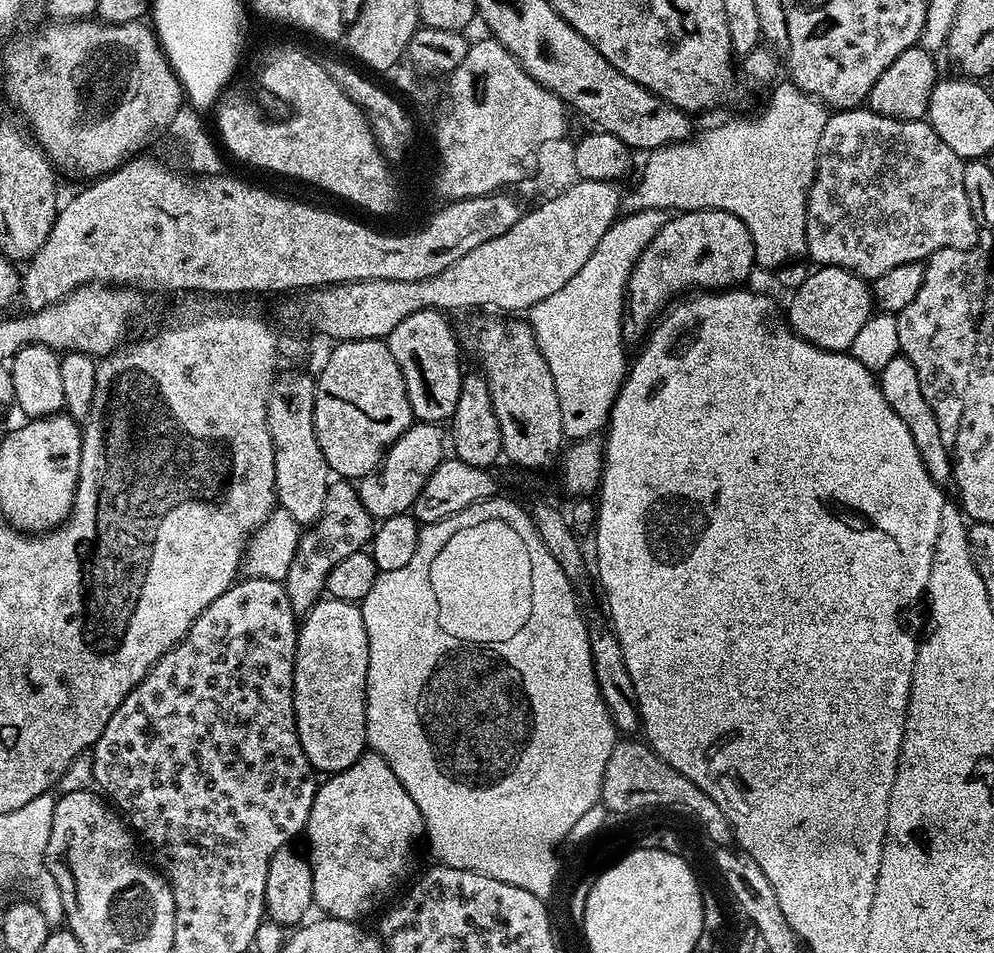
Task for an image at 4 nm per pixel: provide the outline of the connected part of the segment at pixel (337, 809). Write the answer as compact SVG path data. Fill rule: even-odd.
M365 754L360 757L359 761L349 766L344 772L334 772L327 777L328 780L319 785L318 795L314 798L314 806L312 807L312 819L309 820L306 829L306 837L312 843L312 852L310 851L310 863L312 865L312 885L314 886L314 894L312 895L313 905L317 909L328 908L326 910L329 917L343 918L360 918L368 912L368 908L376 908L383 900L391 901L393 899L392 891L400 884L400 876L404 876L408 872L408 867L412 864L412 859L416 856L416 843L425 839L424 819L422 814L416 810L414 806L414 798L410 798L406 794L406 790L400 787L398 777L392 773L390 766L384 763L382 757L375 754Z

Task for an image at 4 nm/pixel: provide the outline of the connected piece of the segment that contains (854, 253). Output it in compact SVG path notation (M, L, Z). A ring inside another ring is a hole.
M867 106L833 111L828 117L825 129L822 130L821 141L818 142L816 176L808 190L807 255L813 256L817 260L815 262L817 265L845 268L871 282L886 274L886 270L894 270L894 266L902 266L902 262L927 261L929 256L943 248L966 250L977 247L978 225L974 222L974 214L970 214L970 201L966 199L966 185L962 182L964 166L965 161L961 160L958 154L954 154L954 150L950 150L950 146L946 146L946 142L938 138L931 124L924 120L895 120L873 112Z

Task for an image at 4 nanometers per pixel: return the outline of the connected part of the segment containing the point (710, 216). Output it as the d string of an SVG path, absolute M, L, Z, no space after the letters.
M698 209L693 212L681 212L665 219L662 230L658 230L658 234L654 234L652 241L646 246L646 250L642 250L628 279L624 314L625 341L643 341L653 321L673 303L672 295L675 292L684 292L687 288L692 288L691 290L735 288L743 285L747 281L744 279L751 274L752 268L756 267L754 238L750 238L750 230L746 228L746 223L742 222L742 218L727 213L726 210Z

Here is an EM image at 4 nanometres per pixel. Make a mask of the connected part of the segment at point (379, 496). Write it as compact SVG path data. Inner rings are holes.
M412 423L388 448L383 462L370 474L360 477L358 491L362 506L366 506L368 513L377 521L411 509L422 486L426 486L426 478L430 478L430 474L434 474L434 470L446 458L446 432L442 429L440 424Z

